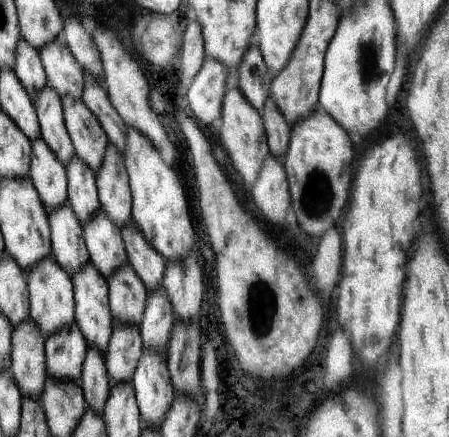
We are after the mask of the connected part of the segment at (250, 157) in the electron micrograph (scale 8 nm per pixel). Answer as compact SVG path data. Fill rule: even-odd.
M229 83L222 101L222 143L228 149L228 155L232 159L232 167L242 177L244 187L250 189L250 185L256 181L262 161L269 153L266 133L264 131L261 114L254 109L254 105L246 99L246 95L236 87L235 83Z

